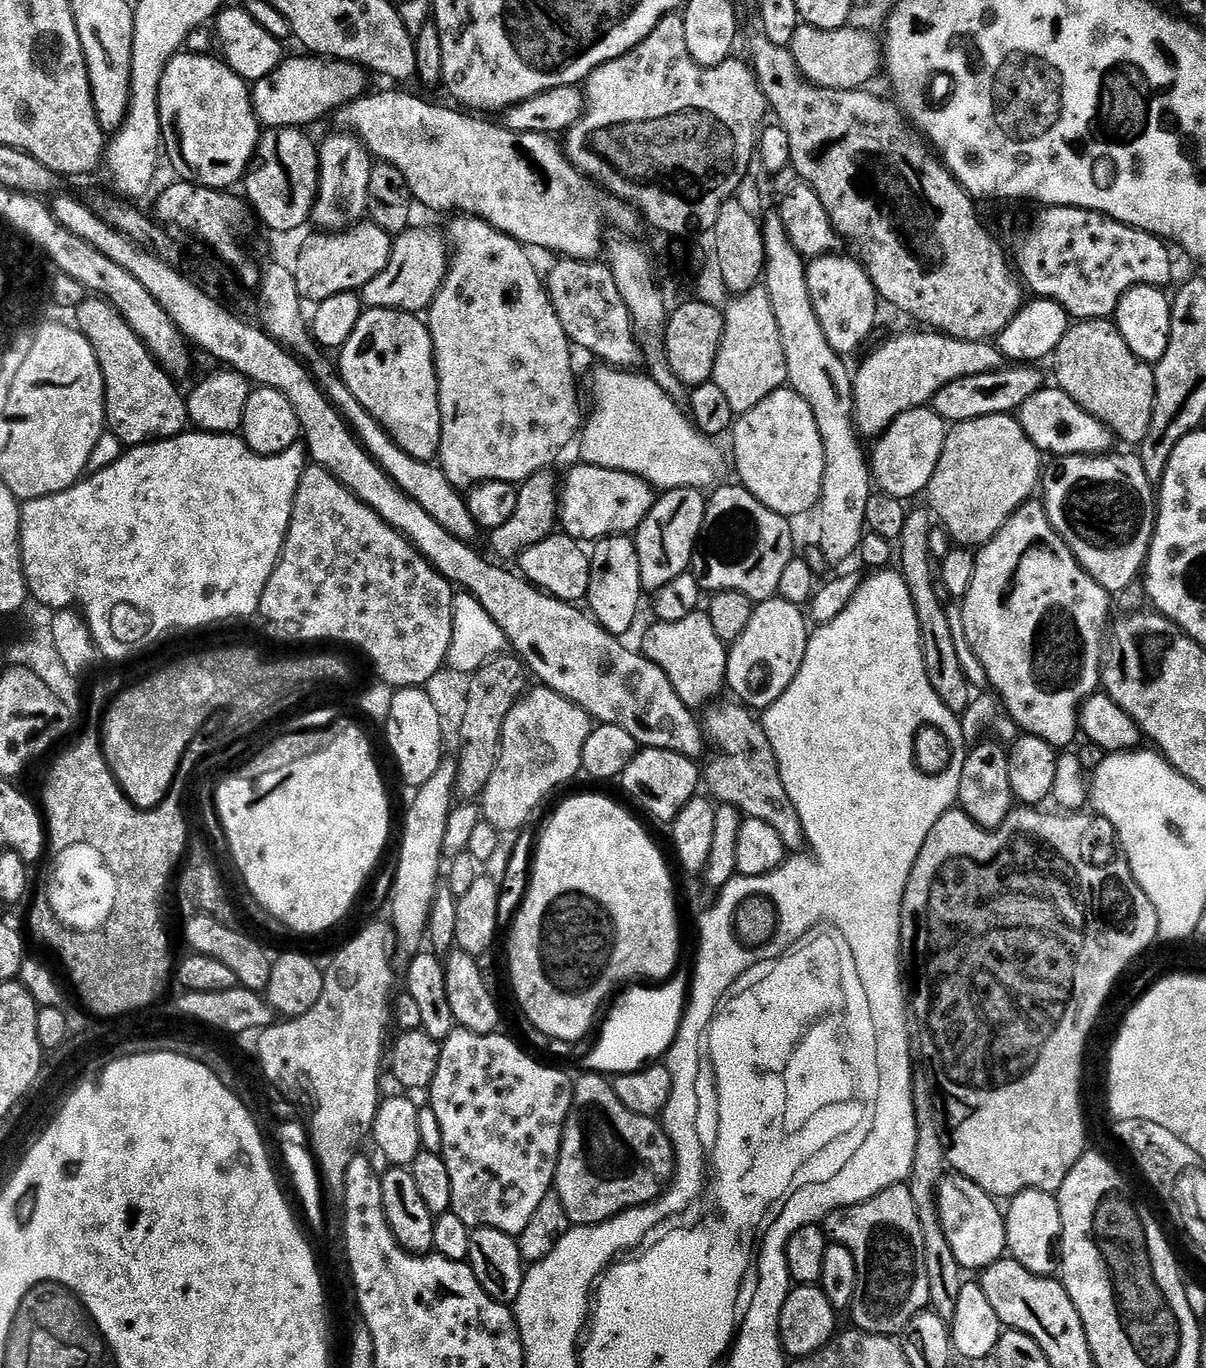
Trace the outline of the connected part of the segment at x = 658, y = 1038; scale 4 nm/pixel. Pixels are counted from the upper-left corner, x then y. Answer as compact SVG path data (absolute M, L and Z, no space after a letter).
M677 974L667 982L659 986L632 986L625 996L617 995L615 997L616 1005L612 1009L607 1009L603 1017L604 1029L600 1032L600 1037L596 1040L596 1045L592 1048L592 1053L585 1058L584 1064L589 1073L592 1074L619 1074L622 1072L638 1072L641 1068L659 1061L672 1047L676 1041L676 1033L681 1031L682 1021L686 1011L686 1001L690 996L690 980L686 975Z

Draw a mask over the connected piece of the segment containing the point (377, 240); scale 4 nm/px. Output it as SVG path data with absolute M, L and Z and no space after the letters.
M373 222L353 224L344 231L314 234L302 249L296 269L296 285L305 301L319 302L343 292L359 293L386 270L392 253L393 237Z

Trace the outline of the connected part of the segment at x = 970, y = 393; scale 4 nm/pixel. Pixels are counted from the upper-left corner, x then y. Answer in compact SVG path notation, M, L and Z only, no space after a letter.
M1005 366L1000 372L987 372L986 374L977 374L976 376L967 376L961 380L950 382L946 386L942 386L942 390L938 390L938 394L932 399L931 409L939 414L945 422L959 422L962 420L973 420L974 418L982 418L990 414L1015 413L1022 406L1022 402L1026 402L1026 398L1030 398L1030 394L1038 394L1040 388L1045 387L1046 380L1039 372L1036 366Z

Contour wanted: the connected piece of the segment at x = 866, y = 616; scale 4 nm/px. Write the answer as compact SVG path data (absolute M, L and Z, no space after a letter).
M880 570L869 584L859 585L854 598L834 618L834 622L819 625L809 635L806 646L804 665L800 667L800 675L790 682L786 694L769 708L763 709L762 723L766 730L766 738L770 738L770 746L774 746L774 758L778 758L778 770L782 774L782 786L786 786L786 794L790 794L790 802L794 802L794 810L802 813L804 829L811 855L819 860L820 864L828 864L836 876L844 876L864 900L868 900L868 920L872 920L872 928L868 928L868 936L876 932L876 956L884 956L884 960L902 960L900 950L900 907L906 901L908 879L914 870L914 862L938 818L942 814L953 811L960 795L962 782L962 766L969 754L969 746L963 738L961 717L955 716L938 698L934 686L930 686L930 678L926 674L926 662L922 650L920 637L920 623L915 613L914 602L910 590L906 586L904 577L896 570Z

